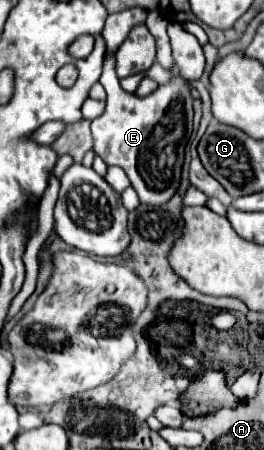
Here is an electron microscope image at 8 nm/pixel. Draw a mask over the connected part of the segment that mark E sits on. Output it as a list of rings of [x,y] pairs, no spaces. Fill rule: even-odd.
[[[115,55],[105,57],[101,85],[107,91],[105,113],[91,121],[95,139],[95,153],[107,163],[121,167],[141,203],[163,205],[179,189],[181,167],[185,161],[185,145],[193,129],[193,101],[187,83],[175,75],[173,83],[159,87],[147,97],[125,95],[119,81],[115,81]]]

